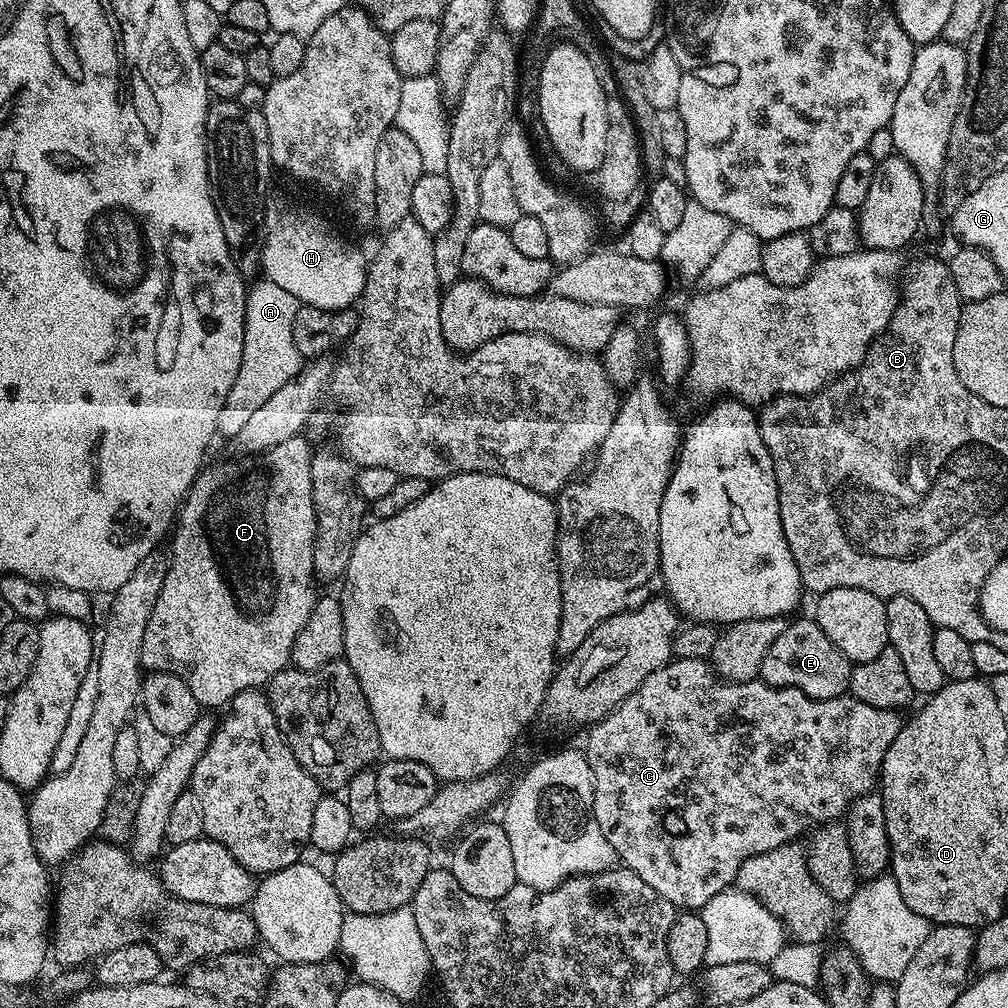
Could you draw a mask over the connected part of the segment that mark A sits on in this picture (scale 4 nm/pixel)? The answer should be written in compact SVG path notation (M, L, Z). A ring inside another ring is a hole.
M263 278L257 279L256 285L247 289L244 298L244 341L242 342L242 362L238 366L238 378L234 378L234 386L222 406L222 414L218 414L218 432L221 437L234 438L242 426L253 416L254 410L274 394L274 390L282 390L290 378L294 378L302 367L302 358L298 354L298 346L294 346L294 314L302 307L300 300L294 298L282 286Z

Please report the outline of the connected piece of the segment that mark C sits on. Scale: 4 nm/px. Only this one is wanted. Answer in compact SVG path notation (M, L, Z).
M675 658L654 670L642 682L634 694L627 696L610 714L606 714L587 729L588 745L582 751L588 757L594 790L592 813L598 822L598 830L606 834L606 842L614 846L619 863L628 868L646 886L654 886L662 898L666 898L678 910L699 910L704 907L714 894L731 889L736 882L736 875L746 862L746 858L754 858L758 854L766 854L766 850L774 850L783 844L793 843L805 832L836 821L847 813L854 801L869 795L877 787L880 779L880 767L886 758L886 750L890 750L890 742L898 738L901 717L887 708L866 706L866 702L855 700L851 694L811 700L806 693L797 688L776 688L765 684L757 678L745 684L729 684L727 680L716 675L715 668L708 660Z

